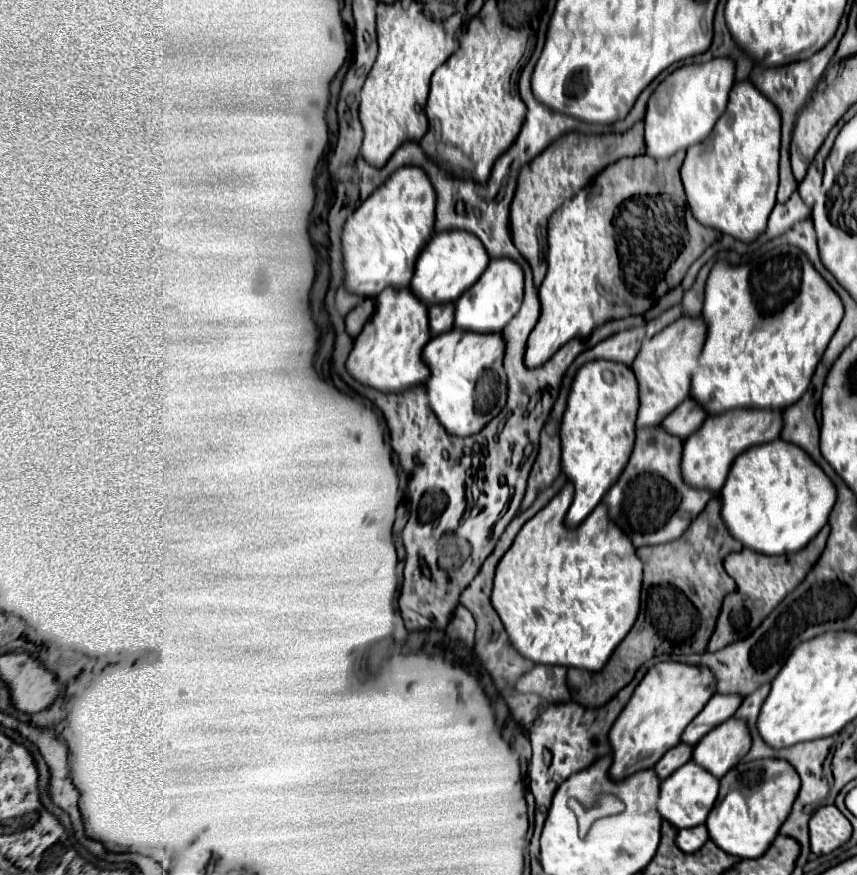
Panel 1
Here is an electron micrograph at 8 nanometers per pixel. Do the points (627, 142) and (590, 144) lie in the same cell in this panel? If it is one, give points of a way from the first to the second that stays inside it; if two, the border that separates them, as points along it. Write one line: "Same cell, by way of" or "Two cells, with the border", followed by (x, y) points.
Same cell, by way of (608, 141)

